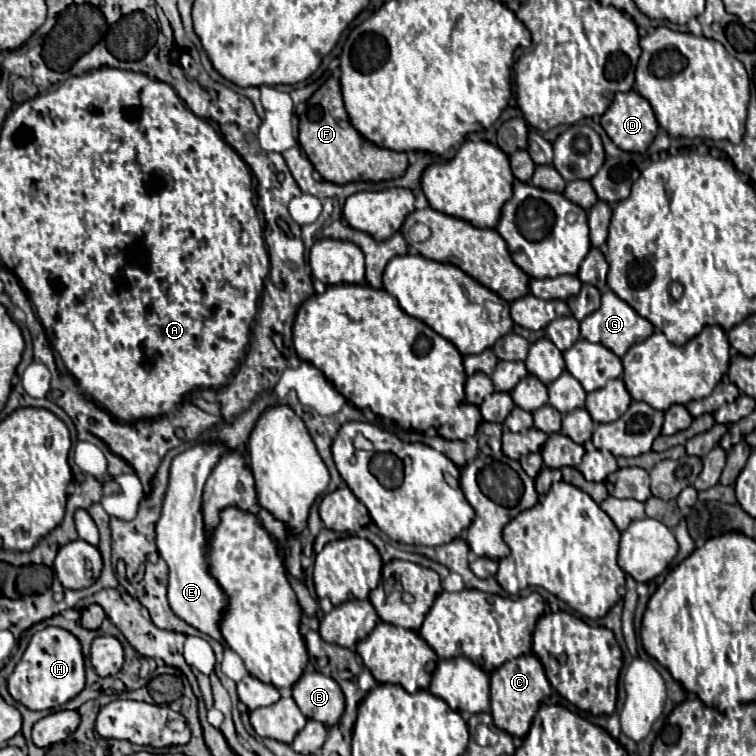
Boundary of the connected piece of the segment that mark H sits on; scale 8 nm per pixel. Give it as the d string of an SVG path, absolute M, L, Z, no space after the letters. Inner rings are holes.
M45 627L37 631L31 637L15 671L7 679L7 687L15 701L23 703L27 709L33 711L57 709L59 705L77 697L85 687L83 653L77 637L61 627Z

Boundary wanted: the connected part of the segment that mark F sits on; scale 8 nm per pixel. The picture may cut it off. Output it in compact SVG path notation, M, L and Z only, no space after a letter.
M327 79L307 101L307 113L299 117L299 143L313 163L313 167L321 173L323 179L331 183L349 183L349 181L383 181L393 179L405 173L407 169L407 153L391 151L369 143L349 121L349 115L343 105L341 83L339 79Z

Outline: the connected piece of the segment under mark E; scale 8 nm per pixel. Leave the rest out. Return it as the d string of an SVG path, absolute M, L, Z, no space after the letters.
M213 443L209 447L195 445L179 453L171 463L169 485L163 499L163 511L157 521L157 549L169 567L169 605L171 609L185 619L189 625L197 627L201 633L223 643L219 633L219 619L225 611L227 597L219 583L209 575L207 555L205 555L205 523L201 519L201 499L203 487L227 451L223 443Z

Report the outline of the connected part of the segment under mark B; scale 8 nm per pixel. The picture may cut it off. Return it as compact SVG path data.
M305 671L291 687L291 697L305 717L317 719L329 727L339 721L345 709L341 687L319 671Z

